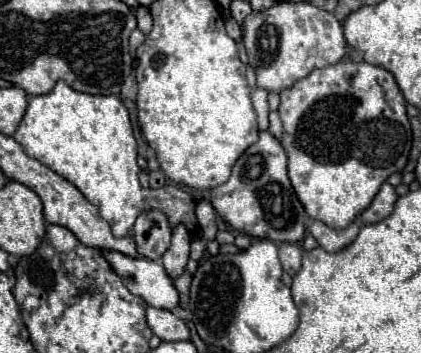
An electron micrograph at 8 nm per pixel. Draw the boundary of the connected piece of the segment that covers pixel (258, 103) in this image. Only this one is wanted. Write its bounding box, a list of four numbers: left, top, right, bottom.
[252,89,270,131]

